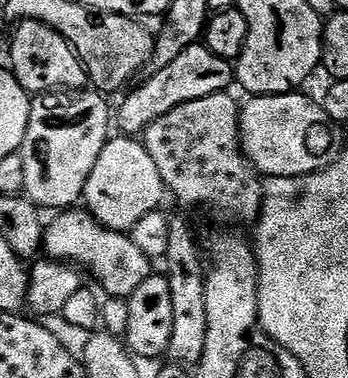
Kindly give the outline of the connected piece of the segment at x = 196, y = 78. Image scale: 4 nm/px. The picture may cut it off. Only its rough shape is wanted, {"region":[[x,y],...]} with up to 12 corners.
{"region":[[197,45],[133,86],[118,123],[143,136],[158,117],[234,83],[229,60]]}

